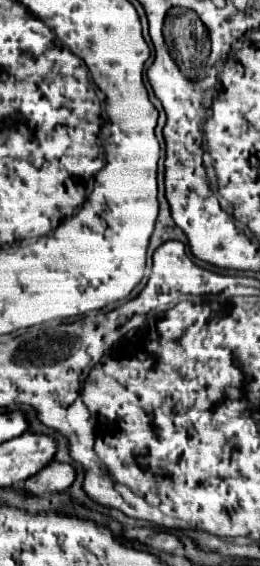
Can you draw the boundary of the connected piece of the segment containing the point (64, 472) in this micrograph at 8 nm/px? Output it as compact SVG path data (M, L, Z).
M53 462L45 466L45 470L25 480L25 490L35 496L41 496L47 492L63 492L73 484L73 480L75 480L75 470L69 464Z

